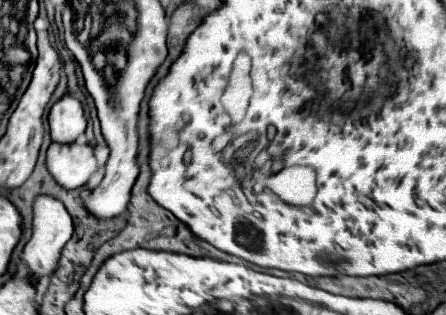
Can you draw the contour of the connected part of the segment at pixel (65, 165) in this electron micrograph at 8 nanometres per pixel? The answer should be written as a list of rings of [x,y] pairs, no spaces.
[[[79,140],[75,144],[51,144],[47,150],[47,170],[65,190],[75,190],[87,184],[97,172],[93,148]]]

